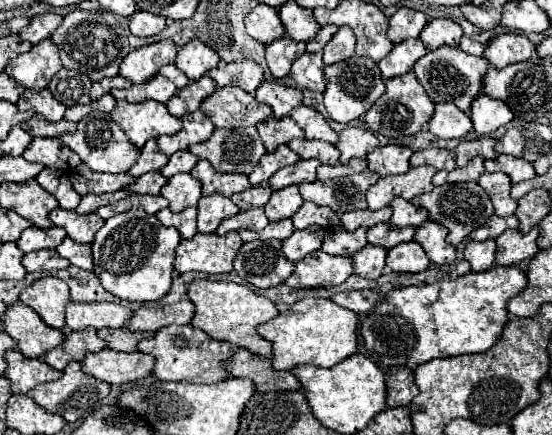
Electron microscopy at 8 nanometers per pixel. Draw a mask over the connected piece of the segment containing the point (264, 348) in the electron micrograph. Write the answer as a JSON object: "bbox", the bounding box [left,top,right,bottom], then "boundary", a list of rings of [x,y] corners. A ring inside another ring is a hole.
{"bbox":[186,280,278,358],"boundary":[[[194,280],[186,290],[188,300],[194,304],[196,312],[192,318],[192,326],[204,330],[210,338],[220,342],[230,342],[234,346],[246,348],[252,354],[260,354],[270,358],[270,344],[262,340],[256,332],[256,326],[268,322],[278,316],[278,308],[264,296],[258,296],[248,286],[232,284],[232,282],[212,282],[212,280]]]}

